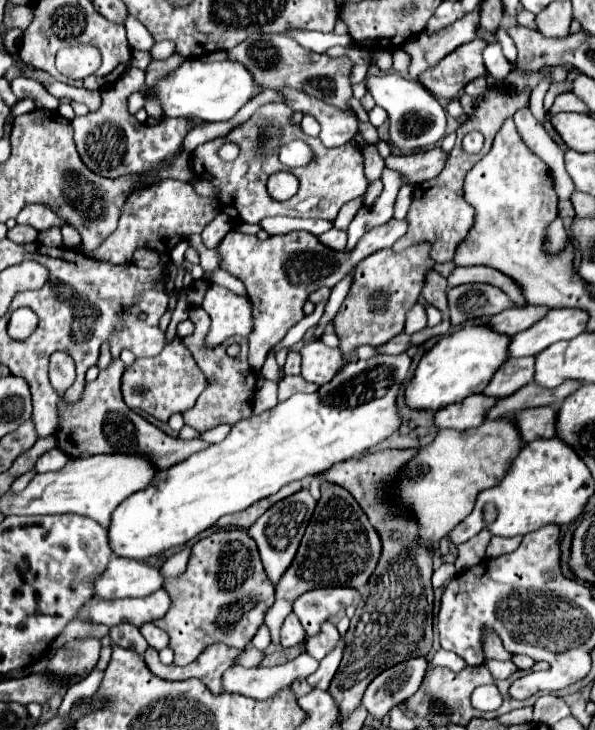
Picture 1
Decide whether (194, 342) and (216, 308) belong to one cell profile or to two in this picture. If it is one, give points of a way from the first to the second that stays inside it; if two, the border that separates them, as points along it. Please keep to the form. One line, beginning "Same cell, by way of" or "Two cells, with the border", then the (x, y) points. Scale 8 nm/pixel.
Two cells, with the border (202, 308), (205, 309), (205, 312), (209, 314), (211, 319), (211, 327), (205, 336), (204, 345), (208, 349), (216, 349), (217, 346), (230, 339)

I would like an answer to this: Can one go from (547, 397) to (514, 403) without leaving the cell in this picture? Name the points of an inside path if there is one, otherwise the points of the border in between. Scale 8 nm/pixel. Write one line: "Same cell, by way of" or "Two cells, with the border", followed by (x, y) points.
Same cell, by way of (530, 399)

